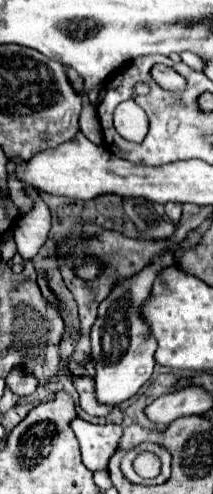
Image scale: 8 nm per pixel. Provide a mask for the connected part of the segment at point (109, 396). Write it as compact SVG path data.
M161 256L149 268L143 268L133 278L121 282L111 290L111 294L103 300L99 308L99 316L91 328L91 360L95 364L95 398L99 404L117 406L131 396L151 378L155 366L155 348L157 342L149 336L149 328L139 316L139 306L151 292L151 284L157 278L157 272L169 264L173 264L173 256Z

